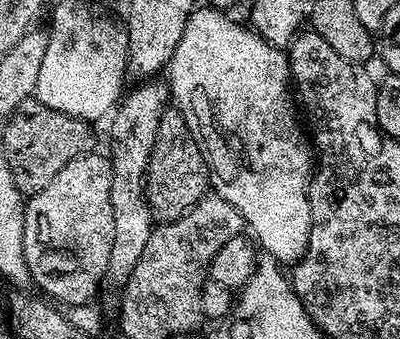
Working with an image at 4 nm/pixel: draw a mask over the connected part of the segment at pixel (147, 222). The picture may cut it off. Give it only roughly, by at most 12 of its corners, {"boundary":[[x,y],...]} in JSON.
{"boundary":[[142,80],[109,115],[114,235],[107,281],[125,285],[155,218],[146,179],[162,80]]}

